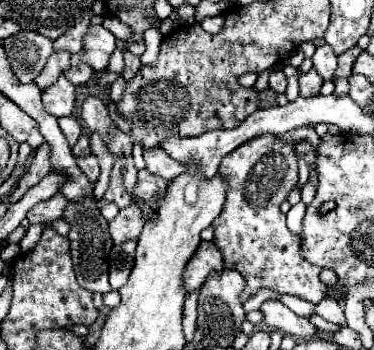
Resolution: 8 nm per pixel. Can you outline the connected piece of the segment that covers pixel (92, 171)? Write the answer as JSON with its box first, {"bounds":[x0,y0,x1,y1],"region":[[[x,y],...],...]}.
{"bounds":[76,155,100,183],"region":[[[84,155],[84,157],[76,157],[76,163],[78,163],[78,167],[82,169],[82,173],[86,173],[86,177],[92,181],[92,183],[96,183],[96,179],[98,179],[98,175],[100,175],[100,167],[98,167],[98,159],[96,159],[96,155]]]}

